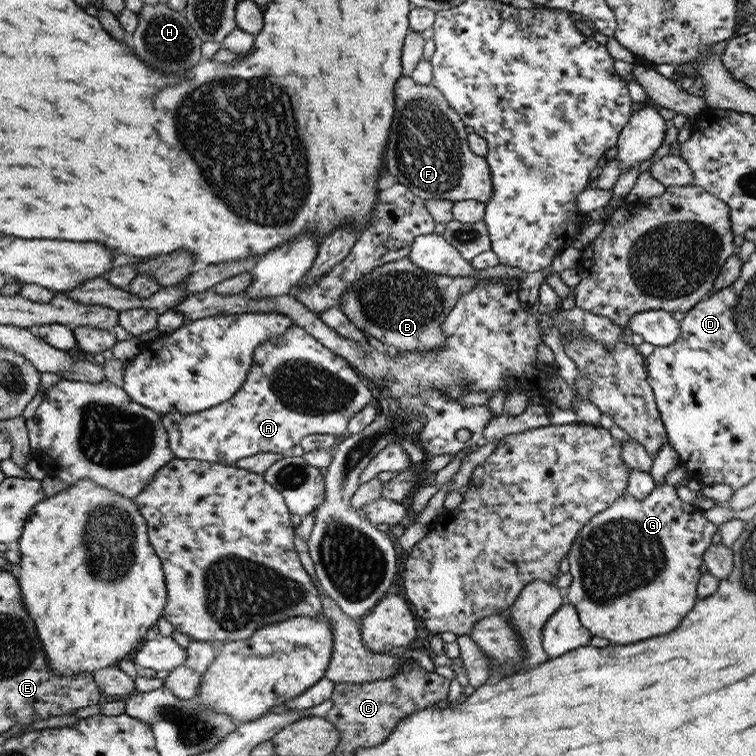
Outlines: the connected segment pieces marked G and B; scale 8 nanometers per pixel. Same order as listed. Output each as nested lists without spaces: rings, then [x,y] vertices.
[[[662,484],[658,488],[654,488],[644,500],[636,500],[632,498],[628,492],[622,494],[616,502],[612,502],[606,510],[602,510],[599,514],[596,514],[594,518],[590,518],[586,526],[580,530],[578,537],[570,546],[570,552],[567,554],[568,567],[567,570],[572,576],[572,582],[568,588],[568,592],[564,592],[566,596],[566,602],[572,604],[580,616],[580,622],[584,628],[587,628],[592,634],[592,637],[606,638],[611,644],[630,644],[632,642],[638,642],[652,638],[652,636],[660,636],[660,634],[666,634],[670,630],[674,630],[682,618],[692,610],[692,607],[696,604],[698,599],[697,588],[700,575],[704,569],[704,552],[712,544],[712,539],[717,531],[717,527],[704,516],[704,511],[696,506],[687,502],[682,502],[678,498],[675,485]]]
[[[409,257],[374,268],[342,294],[340,308],[348,320],[364,334],[404,352],[430,352],[446,346],[442,322],[456,306],[458,298],[487,279],[440,275],[424,271]]]

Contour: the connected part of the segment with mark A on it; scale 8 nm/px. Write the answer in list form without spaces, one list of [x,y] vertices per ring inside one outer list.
[[[290,325],[282,336],[258,344],[244,384],[233,398],[202,413],[169,413],[161,416],[169,435],[170,449],[178,459],[193,459],[234,465],[242,458],[261,452],[287,456],[300,440],[310,434],[330,434],[342,439],[350,420],[375,398],[366,380],[344,357],[326,348],[317,338],[298,325]]]

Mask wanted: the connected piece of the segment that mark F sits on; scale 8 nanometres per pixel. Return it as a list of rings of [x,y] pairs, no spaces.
[[[409,76],[396,80],[396,114],[388,140],[386,164],[388,172],[398,178],[418,198],[424,200],[448,199],[453,203],[475,200],[486,204],[492,197],[492,176],[484,157],[474,154],[469,147],[468,132],[459,114],[449,105],[445,96],[434,86],[419,85]]]

